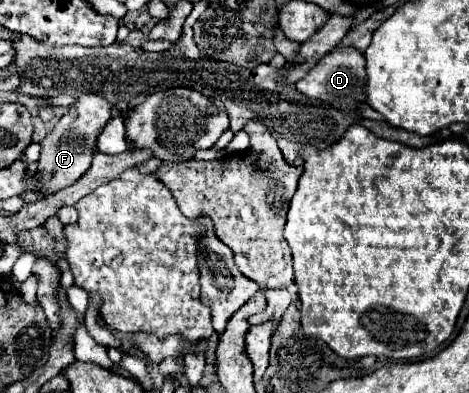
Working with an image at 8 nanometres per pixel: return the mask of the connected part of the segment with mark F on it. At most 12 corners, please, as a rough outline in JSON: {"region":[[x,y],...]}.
{"region":[[83,91],[41,141],[45,197],[91,167],[111,117],[101,93]]}

